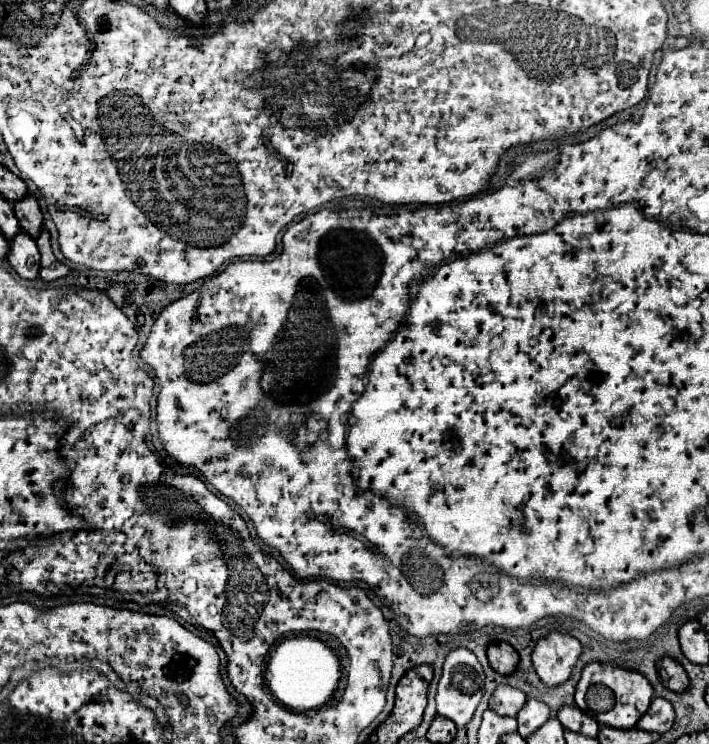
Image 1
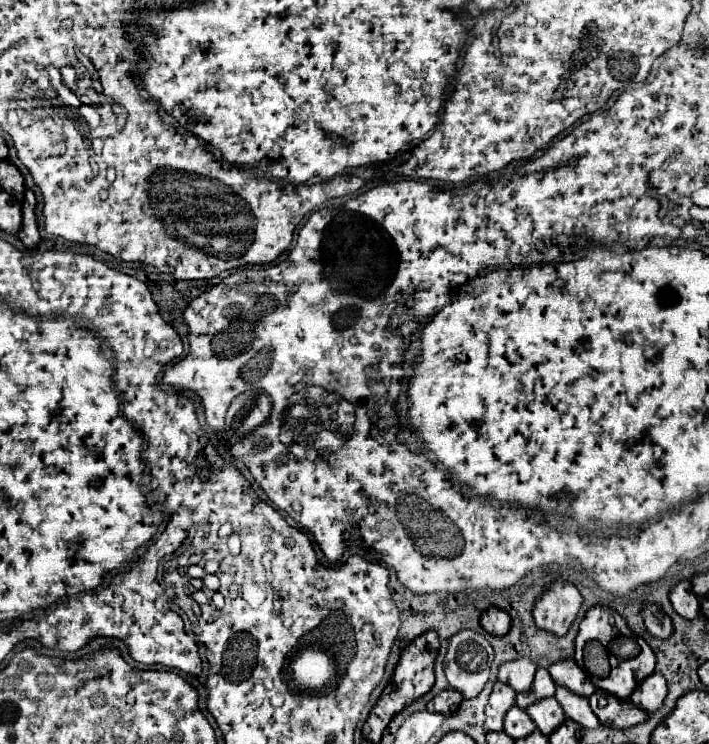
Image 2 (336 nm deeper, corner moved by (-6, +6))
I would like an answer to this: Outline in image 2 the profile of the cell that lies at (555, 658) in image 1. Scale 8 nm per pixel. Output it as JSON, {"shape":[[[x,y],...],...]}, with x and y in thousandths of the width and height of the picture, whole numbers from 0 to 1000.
{"shape":[[[783,778],[755,808],[752,829],[757,843],[794,856],[803,848],[819,808],[819,797],[811,786],[794,778]]]}

